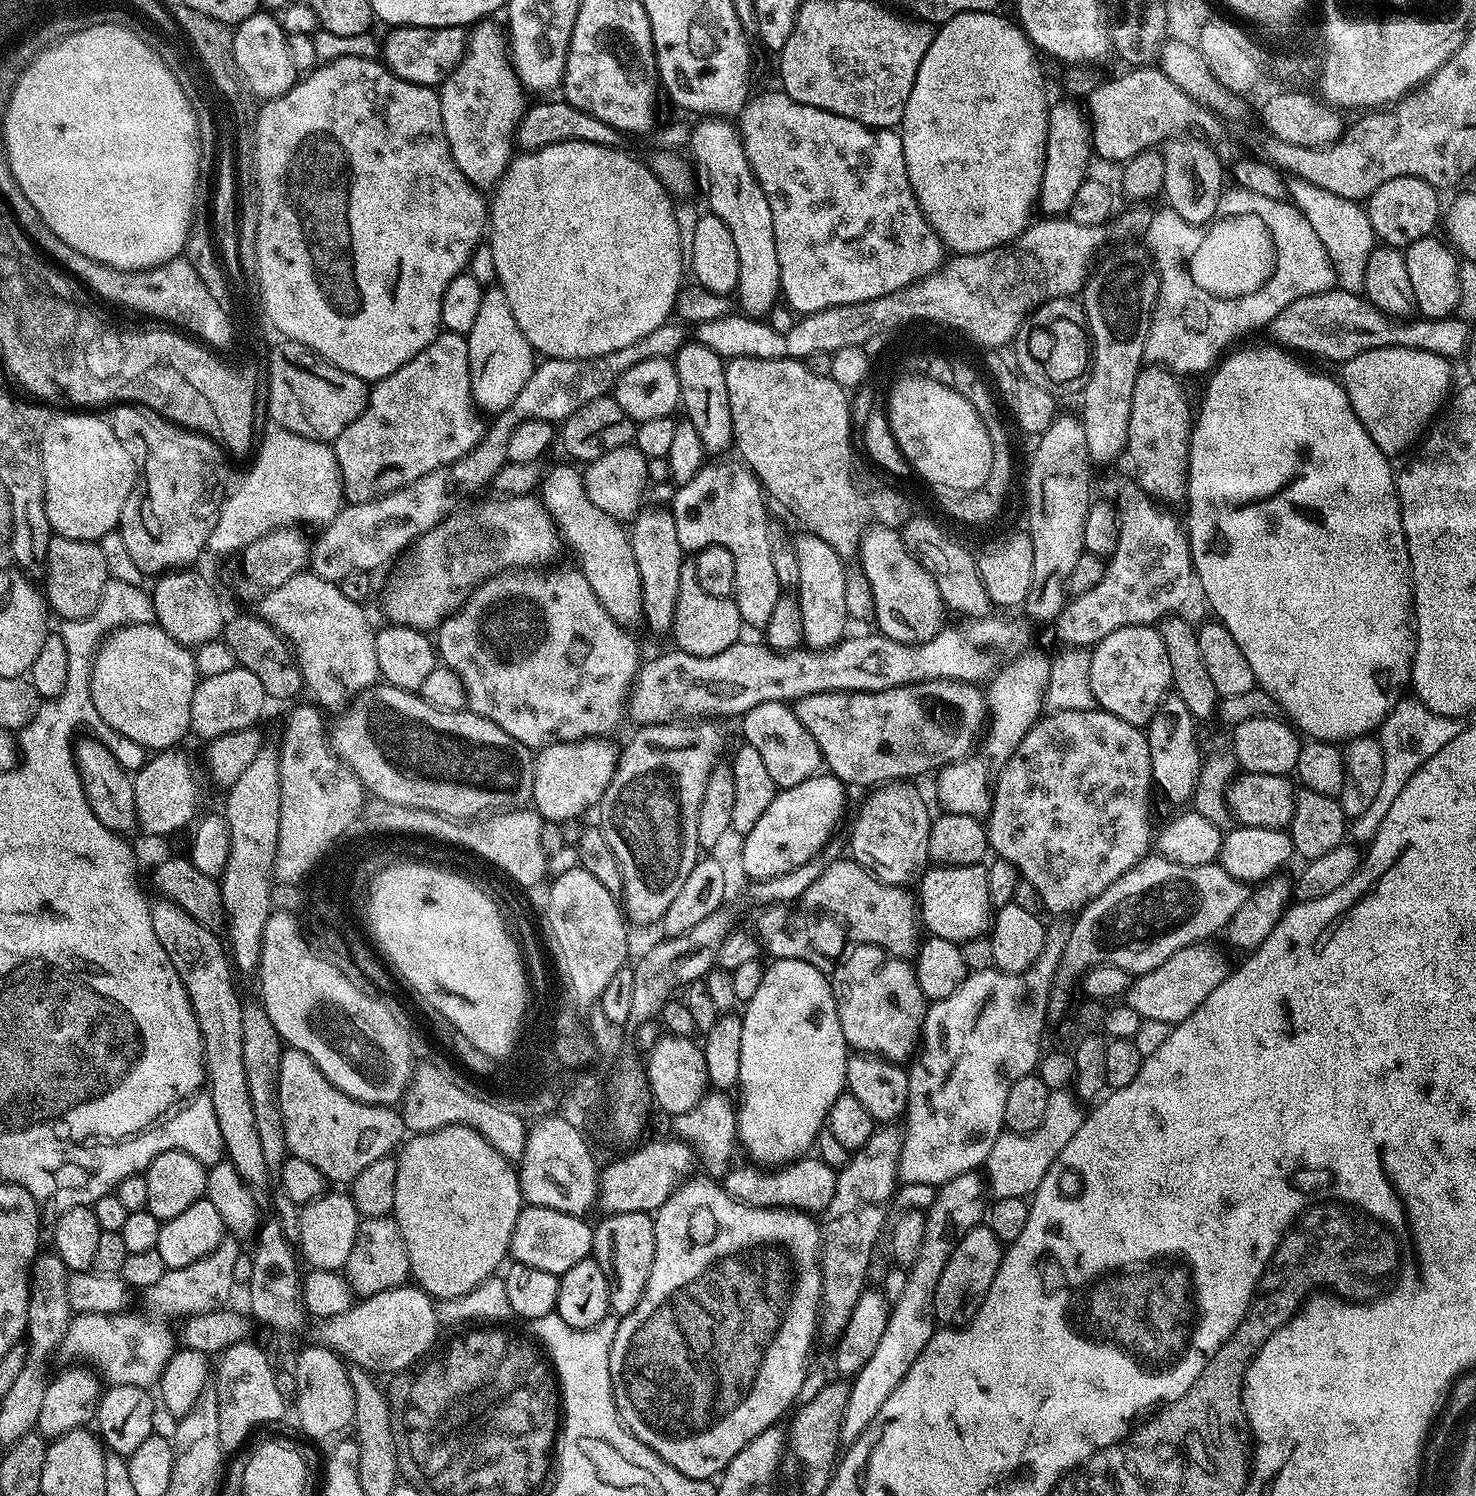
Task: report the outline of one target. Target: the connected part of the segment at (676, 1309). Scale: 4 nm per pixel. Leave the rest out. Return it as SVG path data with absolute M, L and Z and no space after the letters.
M689 1178L685 1180L679 1188L674 1190L674 1194L670 1194L670 1198L666 1203L656 1209L654 1213L654 1262L650 1270L650 1278L646 1282L646 1290L638 1302L638 1306L634 1306L634 1310L630 1314L619 1317L616 1325L616 1333L614 1334L614 1342L610 1346L610 1378L612 1379L612 1393L616 1399L616 1409L620 1415L620 1421L622 1421L646 1447L658 1453L670 1466L674 1466L674 1470L686 1474L686 1478L690 1478L691 1480L712 1480L713 1478L719 1477L721 1473L723 1473L724 1467L726 1467L727 1464L753 1440L753 1438L758 1434L762 1434L762 1430L779 1425L781 1423L780 1419L784 1416L784 1411L799 1398L800 1391L804 1388L804 1379L808 1376L808 1355L812 1352L812 1339L818 1336L818 1321L822 1315L822 1293L824 1290L824 1277L820 1273L822 1228L819 1223L815 1224L815 1222L812 1221L815 1219L813 1219L809 1213L790 1208L751 1208L749 1204L739 1204L737 1200L731 1200L731 1198L724 1193L723 1187L721 1187L715 1179L696 1179L697 1178Z

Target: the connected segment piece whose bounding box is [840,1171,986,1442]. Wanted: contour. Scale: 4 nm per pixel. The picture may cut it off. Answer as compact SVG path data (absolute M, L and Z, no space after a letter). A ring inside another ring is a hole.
M975 1171L968 1172L964 1176L956 1177L941 1185L936 1197L932 1199L931 1207L926 1210L922 1246L918 1246L918 1258L908 1271L906 1290L902 1294L901 1301L891 1307L886 1331L878 1341L878 1346L874 1350L870 1362L866 1362L866 1366L862 1366L862 1370L856 1373L851 1381L846 1410L840 1427L841 1441L857 1440L866 1430L866 1426L870 1426L870 1422L874 1422L878 1410L882 1410L882 1402L886 1402L886 1398L890 1398L890 1394L894 1394L894 1390L900 1385L902 1378L906 1378L906 1374L912 1363L918 1358L918 1354L922 1354L926 1342L930 1342L933 1332L937 1331L938 1321L934 1310L934 1290L938 1290L938 1278L942 1278L942 1270L946 1270L946 1262L950 1262L950 1254L954 1254L954 1246L958 1246L960 1239L981 1223L986 1212L986 1200L980 1197L982 1180L981 1177L979 1180L978 1176Z

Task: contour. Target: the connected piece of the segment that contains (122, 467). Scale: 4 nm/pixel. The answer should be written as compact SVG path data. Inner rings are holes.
M72 414L76 416L60 416L58 415L48 424L43 431L44 437L39 437L39 449L41 456L42 470L45 472L45 512L49 518L49 524L53 533L66 538L74 538L75 540L91 540L98 542L107 532L117 531L120 515L122 514L122 506L126 506L126 498L130 498L132 487L135 486L138 479L138 461L130 454L126 454L126 446L122 446L122 442L118 442L118 438L114 434L111 423L107 419L104 420L100 414Z

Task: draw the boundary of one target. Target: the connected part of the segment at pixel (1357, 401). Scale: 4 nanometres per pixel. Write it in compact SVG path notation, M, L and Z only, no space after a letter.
M1380 347L1343 363L1340 381L1351 408L1374 444L1388 457L1396 458L1413 443L1414 446L1416 438L1425 433L1428 422L1435 419L1438 408L1447 401L1452 380L1449 364L1445 356L1408 347Z

